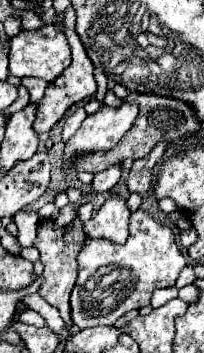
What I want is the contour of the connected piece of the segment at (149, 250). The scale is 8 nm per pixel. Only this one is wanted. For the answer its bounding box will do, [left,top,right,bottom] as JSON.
[65,210,187,330]

